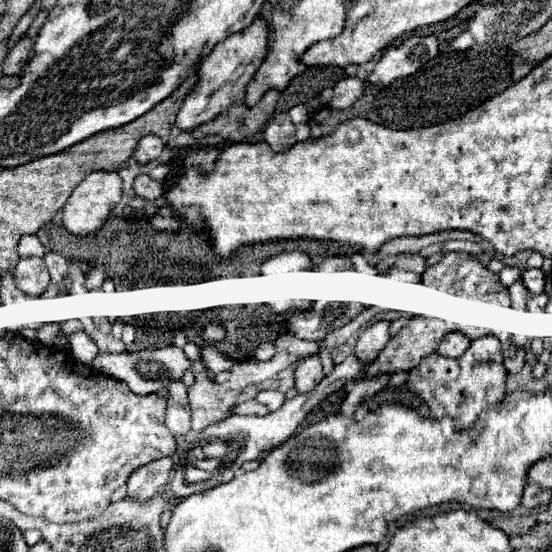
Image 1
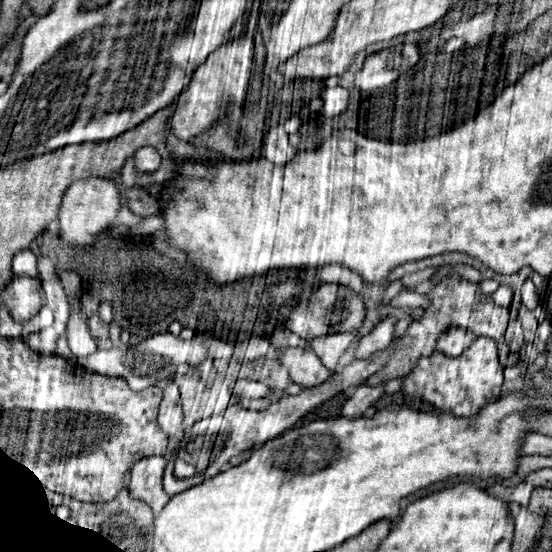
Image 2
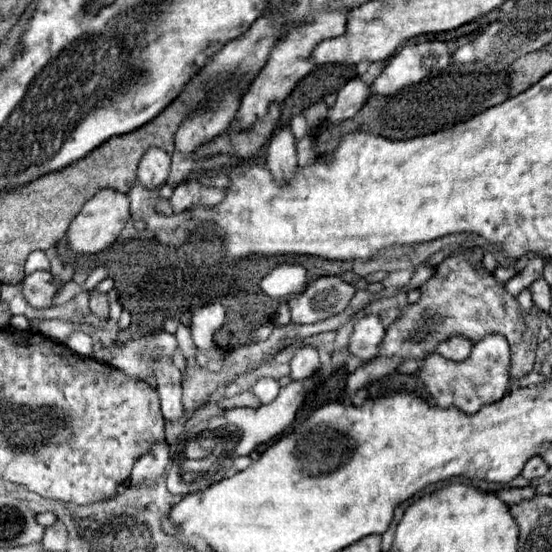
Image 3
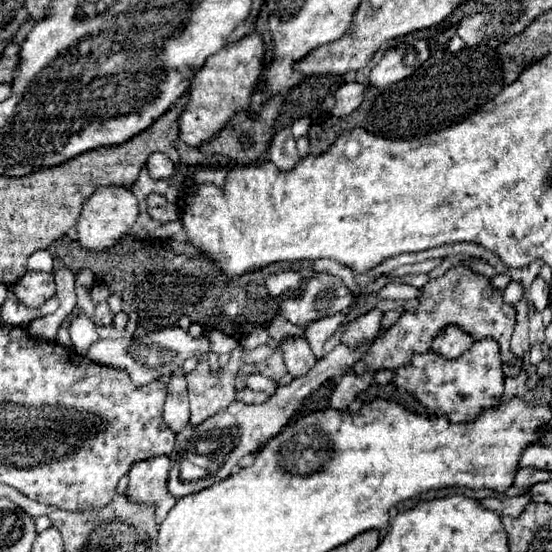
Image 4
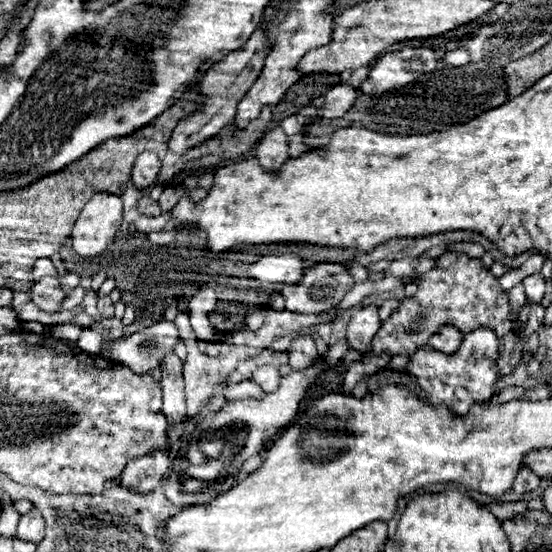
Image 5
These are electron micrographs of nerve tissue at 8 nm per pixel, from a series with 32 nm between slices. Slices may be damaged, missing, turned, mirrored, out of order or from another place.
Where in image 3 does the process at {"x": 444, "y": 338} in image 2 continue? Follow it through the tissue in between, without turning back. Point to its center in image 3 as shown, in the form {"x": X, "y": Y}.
{"x": 457, "y": 350}

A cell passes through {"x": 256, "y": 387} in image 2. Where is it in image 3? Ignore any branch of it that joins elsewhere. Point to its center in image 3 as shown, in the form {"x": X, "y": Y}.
{"x": 268, "y": 390}

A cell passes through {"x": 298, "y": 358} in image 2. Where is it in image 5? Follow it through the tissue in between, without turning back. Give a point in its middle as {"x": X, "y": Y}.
{"x": 303, "y": 352}

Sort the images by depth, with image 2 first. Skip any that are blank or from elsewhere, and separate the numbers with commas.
2, 4, 1, 5, 3

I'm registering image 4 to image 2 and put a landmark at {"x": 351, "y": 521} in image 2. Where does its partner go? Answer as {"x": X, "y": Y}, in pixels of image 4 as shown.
{"x": 341, "y": 529}

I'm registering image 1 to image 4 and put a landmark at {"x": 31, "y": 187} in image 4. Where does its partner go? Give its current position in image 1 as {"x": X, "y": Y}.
{"x": 24, "y": 173}

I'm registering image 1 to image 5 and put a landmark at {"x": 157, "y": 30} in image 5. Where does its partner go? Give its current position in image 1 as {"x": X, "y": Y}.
{"x": 160, "y": 20}

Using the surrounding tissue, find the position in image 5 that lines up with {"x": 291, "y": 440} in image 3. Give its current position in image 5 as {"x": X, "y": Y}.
{"x": 297, "y": 430}

